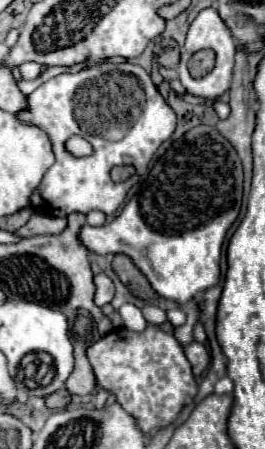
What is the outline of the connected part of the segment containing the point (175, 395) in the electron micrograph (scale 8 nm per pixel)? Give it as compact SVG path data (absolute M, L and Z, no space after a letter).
M148 325L140 333L124 327L114 329L88 349L88 359L98 379L98 387L106 387L114 393L116 401L128 413L136 415L136 421L146 433L172 423L198 391L182 345L174 335L160 331L156 325Z

